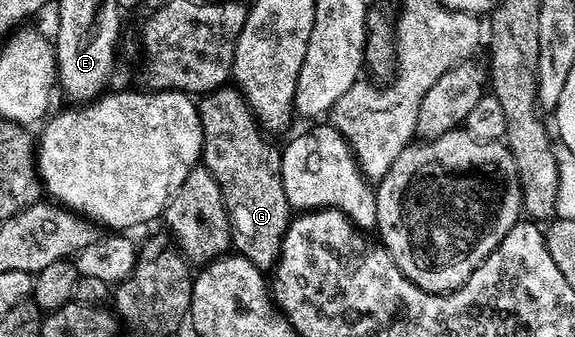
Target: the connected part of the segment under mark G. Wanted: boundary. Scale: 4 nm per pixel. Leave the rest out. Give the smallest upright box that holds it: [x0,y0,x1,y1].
[199,85,294,269]

